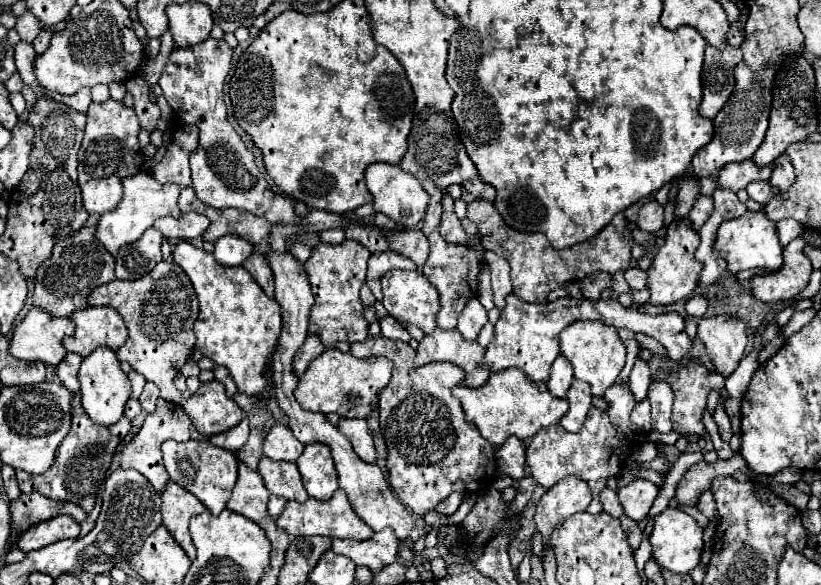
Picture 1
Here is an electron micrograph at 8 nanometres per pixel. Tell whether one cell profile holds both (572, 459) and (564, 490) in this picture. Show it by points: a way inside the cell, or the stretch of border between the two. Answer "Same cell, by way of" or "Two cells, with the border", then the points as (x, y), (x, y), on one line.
Two cells, with the border (546, 490), (551, 489), (561, 479), (574, 475), (586, 481), (586, 484), (589, 484), (592, 495)

